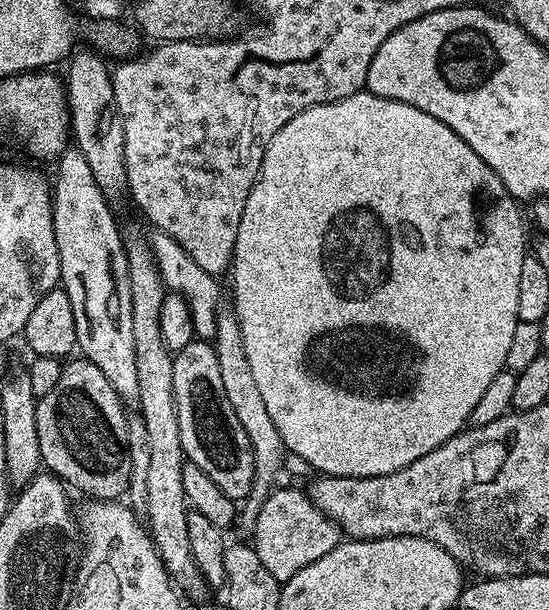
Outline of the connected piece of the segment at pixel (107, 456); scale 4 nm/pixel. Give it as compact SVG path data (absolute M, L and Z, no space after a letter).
M71 361L58 375L56 386L36 402L43 468L59 477L65 486L85 493L85 498L115 501L127 494L130 483L126 406L110 387L110 379L94 363Z

